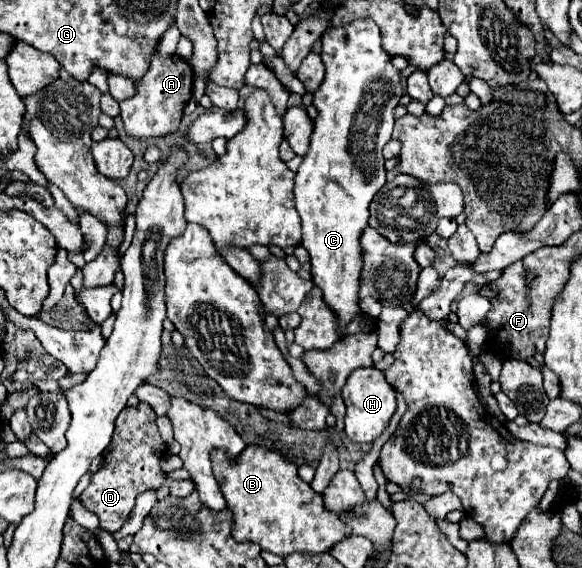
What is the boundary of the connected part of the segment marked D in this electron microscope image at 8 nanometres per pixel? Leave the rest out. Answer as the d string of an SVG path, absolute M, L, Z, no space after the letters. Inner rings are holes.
M140 403L138 407L126 407L116 419L110 447L102 453L102 467L92 475L92 481L80 499L86 509L98 515L102 529L110 533L122 529L132 513L136 495L146 491L146 463L148 459L160 461L160 455L152 455L152 443L164 443L156 427L156 413L146 403Z

